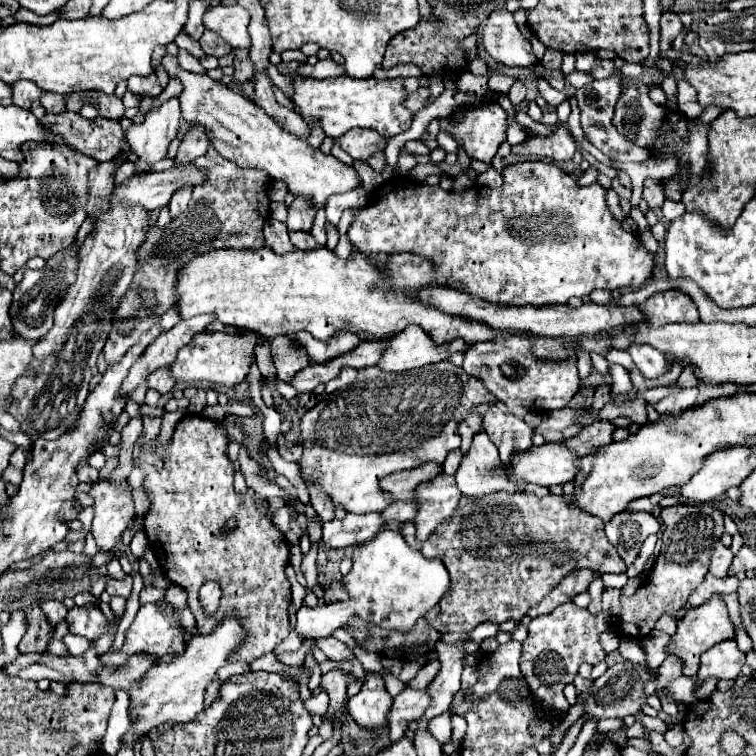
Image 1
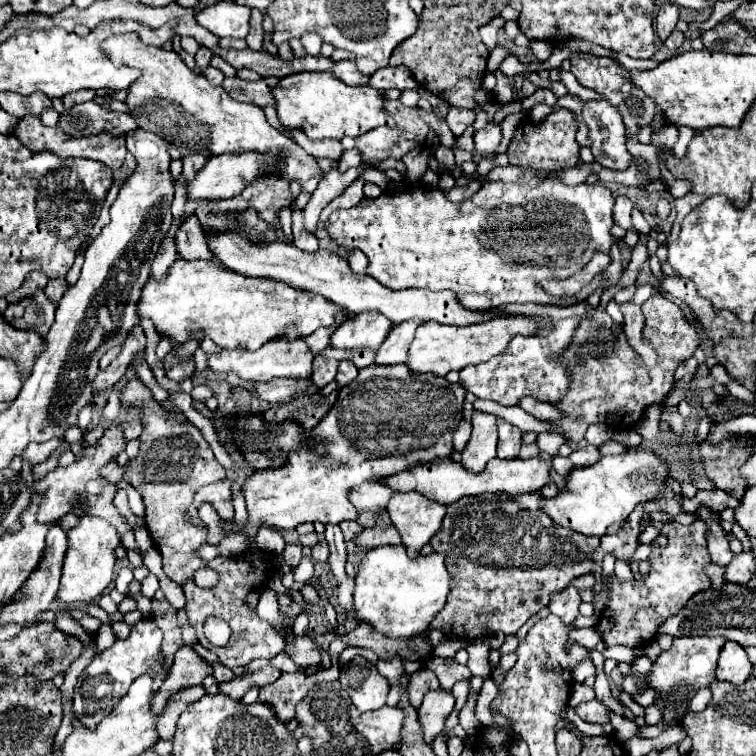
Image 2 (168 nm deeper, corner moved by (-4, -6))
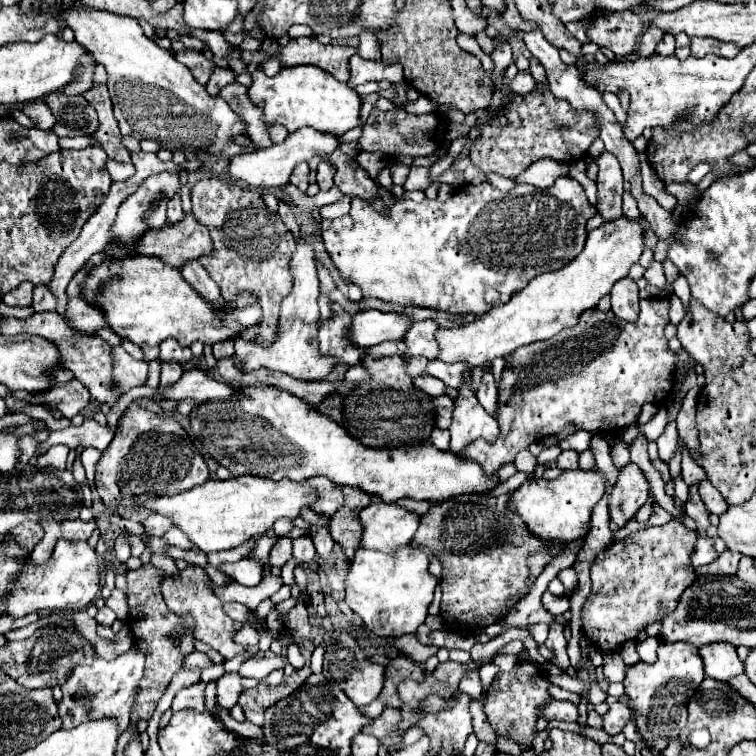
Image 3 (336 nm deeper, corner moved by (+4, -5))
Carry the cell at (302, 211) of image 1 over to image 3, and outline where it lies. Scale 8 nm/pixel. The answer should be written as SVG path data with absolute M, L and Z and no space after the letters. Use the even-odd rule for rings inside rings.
M322 158L316 170L316 180L322 190L330 190L334 186L334 174L336 174L336 166L330 160Z

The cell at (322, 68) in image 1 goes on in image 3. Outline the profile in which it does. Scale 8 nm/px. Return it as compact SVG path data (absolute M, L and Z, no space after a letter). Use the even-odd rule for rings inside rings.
M352 56L350 58L350 82L348 86L358 86L358 84L366 84L366 82L380 82L380 80L388 80L392 84L402 82L404 74L402 74L402 66L398 62L394 64L386 64L386 62L372 62L366 60L362 56Z

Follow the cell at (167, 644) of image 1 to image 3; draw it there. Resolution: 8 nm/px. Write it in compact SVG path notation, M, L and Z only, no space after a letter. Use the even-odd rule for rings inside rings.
M130 648L126 654L118 656L116 660L110 660L110 662L96 656L92 666L76 666L76 670L70 674L70 678L62 684L62 700L58 702L58 714L62 718L62 728L76 728L78 724L82 724L86 720L96 720L96 718L116 718L118 730L122 734L130 722L130 708L136 698L136 686L142 678L142 672L144 672L144 654L136 648Z

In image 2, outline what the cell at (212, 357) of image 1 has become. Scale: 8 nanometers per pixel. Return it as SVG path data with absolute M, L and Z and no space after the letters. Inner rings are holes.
M276 339L260 347L258 351L246 351L246 349L224 349L216 355L206 355L208 357L208 369L218 375L228 375L228 373L238 373L242 381L272 381L276 377L292 377L292 379L304 379L312 375L312 353L308 351L306 343L302 339L296 339L292 343Z

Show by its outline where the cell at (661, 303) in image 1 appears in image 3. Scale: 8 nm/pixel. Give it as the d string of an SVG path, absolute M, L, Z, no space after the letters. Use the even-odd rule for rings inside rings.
M644 298L640 300L640 314L636 322L618 320L612 314L600 318L600 310L592 308L580 316L578 326L566 328L550 340L522 346L512 354L512 370L502 372L498 386L500 414L496 422L500 426L500 436L496 442L476 440L472 446L466 446L464 458L480 462L488 474L498 472L504 464L514 462L516 454L528 448L532 442L538 442L546 436L558 434L566 424L576 424L580 430L600 434L604 430L620 430L638 420L640 408L646 402L662 404L674 388L674 370L678 364L676 352L668 348L664 328L668 324L670 302L666 298Z

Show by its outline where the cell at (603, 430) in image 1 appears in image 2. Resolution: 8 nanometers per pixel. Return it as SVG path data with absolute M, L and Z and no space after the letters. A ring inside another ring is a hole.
M586 445L586 447L580 447L576 451L570 453L570 461L574 463L574 467L586 467L586 465L592 465L600 459L600 449L598 447L592 447L592 445Z

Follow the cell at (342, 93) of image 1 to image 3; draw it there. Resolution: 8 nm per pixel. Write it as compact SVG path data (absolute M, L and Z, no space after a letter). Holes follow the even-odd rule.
M316 66L282 68L276 76L266 76L262 70L256 70L252 72L252 80L254 82L248 88L248 96L254 106L262 108L262 122L266 126L282 124L288 132L296 132L302 126L312 126L320 132L342 136L360 124L358 112L362 102L354 88L338 82L332 74Z

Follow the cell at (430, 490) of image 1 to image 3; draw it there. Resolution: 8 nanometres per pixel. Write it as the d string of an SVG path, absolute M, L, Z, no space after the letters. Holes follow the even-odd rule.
M370 504L360 514L362 540L360 548L374 548L380 552L394 552L410 544L420 524L420 516L396 504Z

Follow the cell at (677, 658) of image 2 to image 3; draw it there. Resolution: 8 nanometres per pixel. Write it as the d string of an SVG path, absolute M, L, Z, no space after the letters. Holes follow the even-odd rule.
M664 642L658 648L658 660L654 664L638 662L628 668L624 690L636 714L636 728L652 752L662 752L670 740L678 738L680 730L686 726L686 706L704 678L700 654L686 642Z

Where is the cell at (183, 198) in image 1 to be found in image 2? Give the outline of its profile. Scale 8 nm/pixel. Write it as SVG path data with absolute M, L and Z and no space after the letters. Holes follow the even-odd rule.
M186 215L184 221L178 227L178 233L174 237L178 255L182 259L212 259L212 251L208 249L206 237L202 233L202 227L196 219L196 215Z

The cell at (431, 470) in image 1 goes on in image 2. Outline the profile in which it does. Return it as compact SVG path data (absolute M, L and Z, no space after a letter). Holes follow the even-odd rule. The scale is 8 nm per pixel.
M374 481L374 483L362 483L360 487L354 487L350 491L350 501L356 505L356 509L360 511L360 517L358 517L358 523L362 527L374 527L380 513L386 511L386 505L388 505L388 499L394 495L394 491L380 483L380 481Z

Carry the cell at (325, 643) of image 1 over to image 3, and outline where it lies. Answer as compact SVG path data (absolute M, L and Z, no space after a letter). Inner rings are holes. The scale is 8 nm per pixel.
M272 650L268 652L258 652L256 656L248 658L242 662L238 674L242 678L256 678L256 680L262 680L266 678L272 670L280 668L286 664L286 658L284 656L276 656Z

